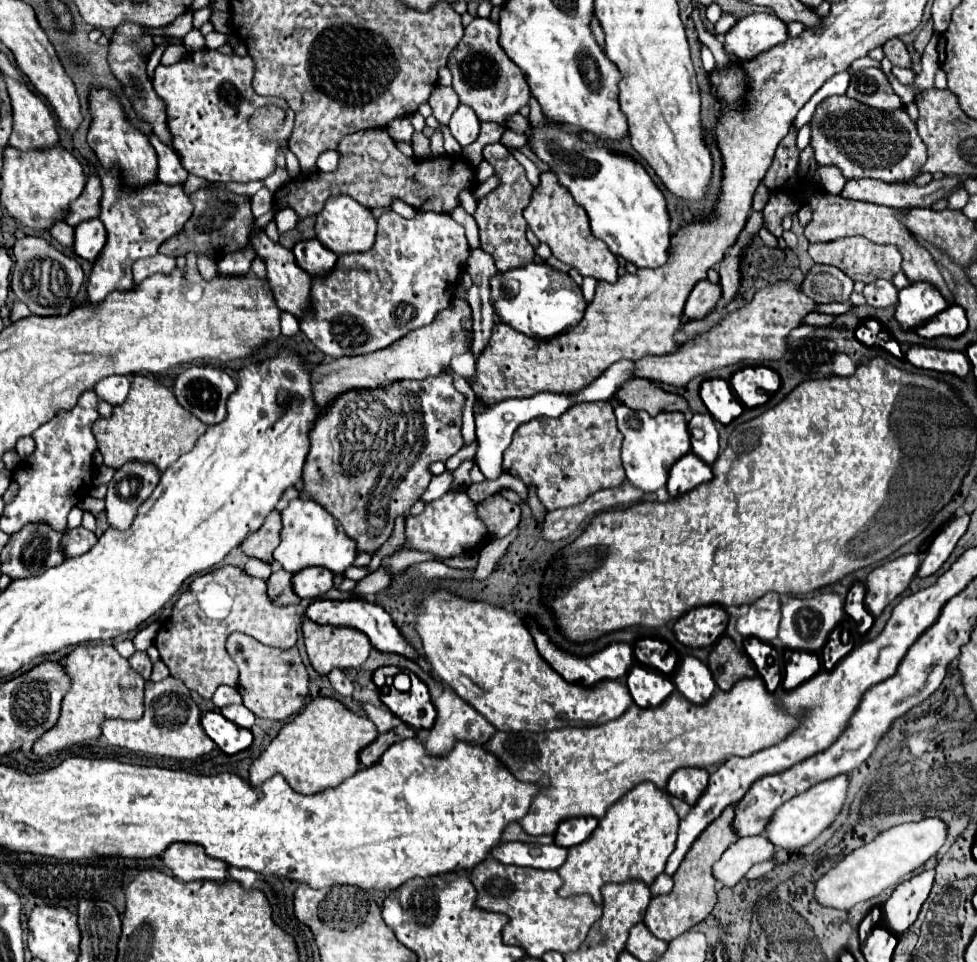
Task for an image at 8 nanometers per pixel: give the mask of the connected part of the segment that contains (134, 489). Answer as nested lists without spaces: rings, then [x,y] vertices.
[[[127,462],[117,468],[105,498],[109,526],[119,530],[129,528],[139,504],[151,496],[159,476],[161,472],[155,468],[155,464],[147,462]]]

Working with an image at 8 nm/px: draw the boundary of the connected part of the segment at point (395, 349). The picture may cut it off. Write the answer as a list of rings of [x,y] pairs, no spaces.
[[[453,298],[449,308],[439,312],[435,320],[423,328],[417,328],[415,332],[409,332],[403,336],[403,340],[371,352],[363,356],[349,356],[349,358],[337,358],[325,364],[319,364],[311,372],[311,384],[313,384],[313,396],[323,410],[333,398],[347,390],[355,388],[377,388],[377,386],[387,386],[393,380],[425,380],[429,376],[439,376],[445,366],[449,366],[449,360],[453,356],[465,354],[473,342],[473,330],[463,328],[463,320],[471,318],[471,306],[465,298]]]

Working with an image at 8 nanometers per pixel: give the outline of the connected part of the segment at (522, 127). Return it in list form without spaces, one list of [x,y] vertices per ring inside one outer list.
[[[515,114],[509,124],[511,124],[511,130],[517,132],[517,134],[527,134],[529,132],[529,120],[523,118],[521,114]]]

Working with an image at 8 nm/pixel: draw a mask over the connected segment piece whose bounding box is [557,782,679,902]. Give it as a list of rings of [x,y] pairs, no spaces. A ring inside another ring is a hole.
[[[651,782],[637,784],[607,810],[595,832],[583,844],[569,850],[563,868],[557,870],[563,878],[559,896],[589,894],[595,902],[601,902],[601,886],[607,882],[637,878],[651,884],[663,872],[669,854],[675,850],[677,828],[679,816],[671,804],[671,794]]]

